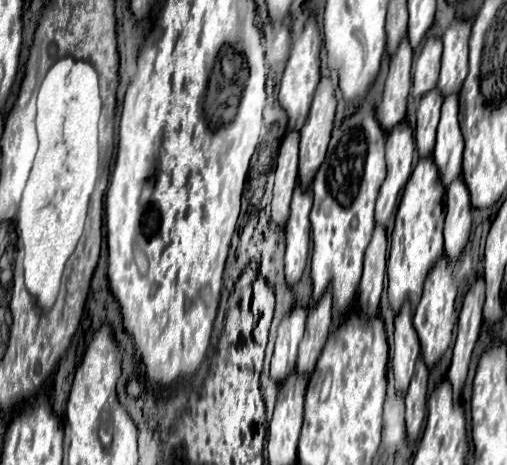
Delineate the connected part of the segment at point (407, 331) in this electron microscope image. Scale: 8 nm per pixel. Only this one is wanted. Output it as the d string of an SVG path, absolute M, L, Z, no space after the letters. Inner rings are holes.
M404 303L394 321L394 359L392 359L396 387L402 393L406 393L408 383L414 375L414 363L418 355L420 343L412 325L412 309L408 307L408 303Z

